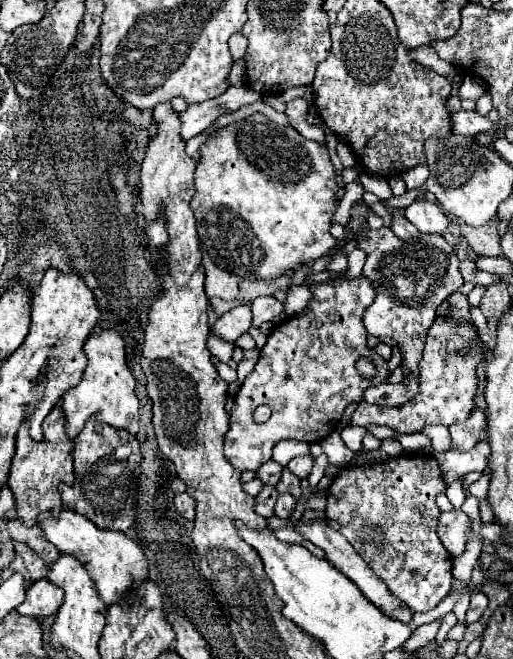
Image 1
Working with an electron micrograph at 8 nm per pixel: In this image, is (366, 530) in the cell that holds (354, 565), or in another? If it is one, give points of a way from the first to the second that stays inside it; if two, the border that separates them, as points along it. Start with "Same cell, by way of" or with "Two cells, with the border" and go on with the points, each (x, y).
Two cells, with the border (339, 531), (351, 543), (351, 546), (355, 548), (357, 554), (369, 566), (372, 566), (373, 572), (383, 582), (387, 583), (389, 590), (414, 613)

